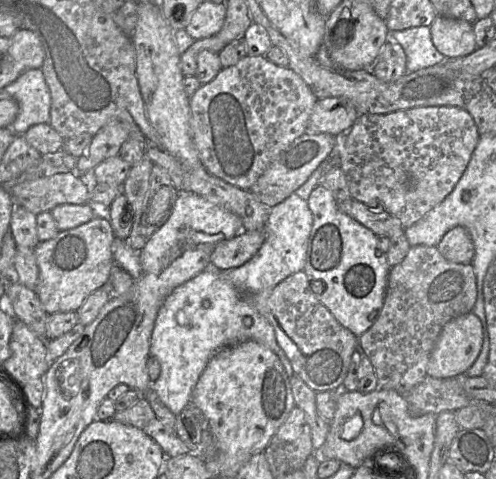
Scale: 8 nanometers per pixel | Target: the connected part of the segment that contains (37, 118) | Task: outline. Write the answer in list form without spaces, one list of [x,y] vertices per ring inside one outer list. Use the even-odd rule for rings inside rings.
[[[40,68],[24,71],[2,90],[14,98],[19,112],[11,126],[16,135],[40,123],[50,122],[51,95]]]

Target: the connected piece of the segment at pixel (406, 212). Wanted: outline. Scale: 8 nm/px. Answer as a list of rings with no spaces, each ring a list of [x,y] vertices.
[[[428,106],[409,108],[388,114],[362,114],[359,115],[354,125],[347,132],[343,143],[340,145],[338,151],[339,167],[347,179],[351,198],[366,204],[371,209],[382,209],[387,211],[392,216],[399,219],[403,228],[407,228],[421,219],[427,212],[437,206],[449,193],[451,193],[463,175],[479,139],[480,134],[472,116],[466,110],[458,107]]]

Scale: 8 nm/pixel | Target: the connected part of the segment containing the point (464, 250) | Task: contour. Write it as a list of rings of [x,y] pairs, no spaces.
[[[462,226],[450,229],[436,248],[446,260],[459,264],[471,264],[475,254],[472,239]]]

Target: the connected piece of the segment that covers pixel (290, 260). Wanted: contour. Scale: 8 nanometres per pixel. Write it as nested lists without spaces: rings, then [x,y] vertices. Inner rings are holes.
[[[326,159],[292,195],[281,203],[269,208],[265,225],[265,241],[259,251],[243,265],[231,269],[205,269],[192,279],[176,287],[164,300],[150,339],[149,355],[158,360],[161,372],[157,380],[151,383],[163,405],[174,415],[182,412],[191,404],[191,395],[210,358],[220,349],[253,340],[270,349],[280,359],[289,377],[294,375],[291,363],[277,343],[271,323],[262,315],[262,306],[266,304],[272,289],[288,276],[303,271],[306,263],[308,240],[313,225],[313,215],[308,207],[308,198],[312,190],[321,183],[326,169]]]

